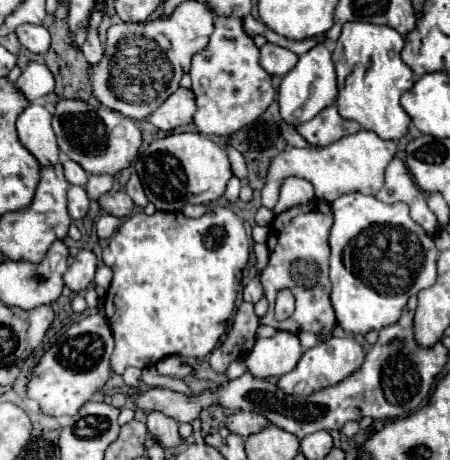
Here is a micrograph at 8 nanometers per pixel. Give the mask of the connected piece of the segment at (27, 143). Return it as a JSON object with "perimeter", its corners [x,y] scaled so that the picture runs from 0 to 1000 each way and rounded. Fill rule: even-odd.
{"perimeter":[[[80,222],[62,226],[36,261],[44,313],[89,352],[89,361],[129,352],[129,313],[111,261],[116,248]]]}

